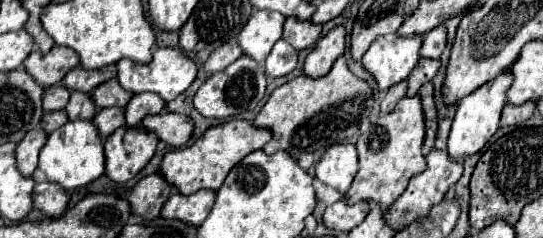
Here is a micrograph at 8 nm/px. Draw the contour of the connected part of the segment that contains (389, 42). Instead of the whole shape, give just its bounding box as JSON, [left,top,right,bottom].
[363,35,421,91]

